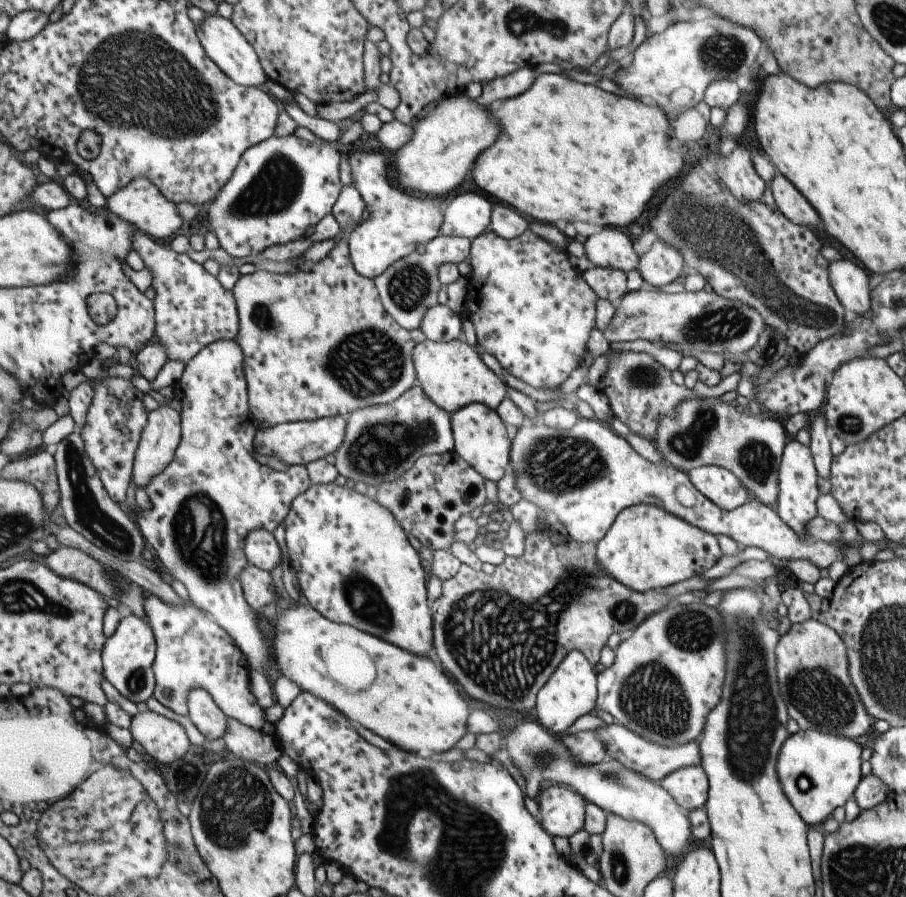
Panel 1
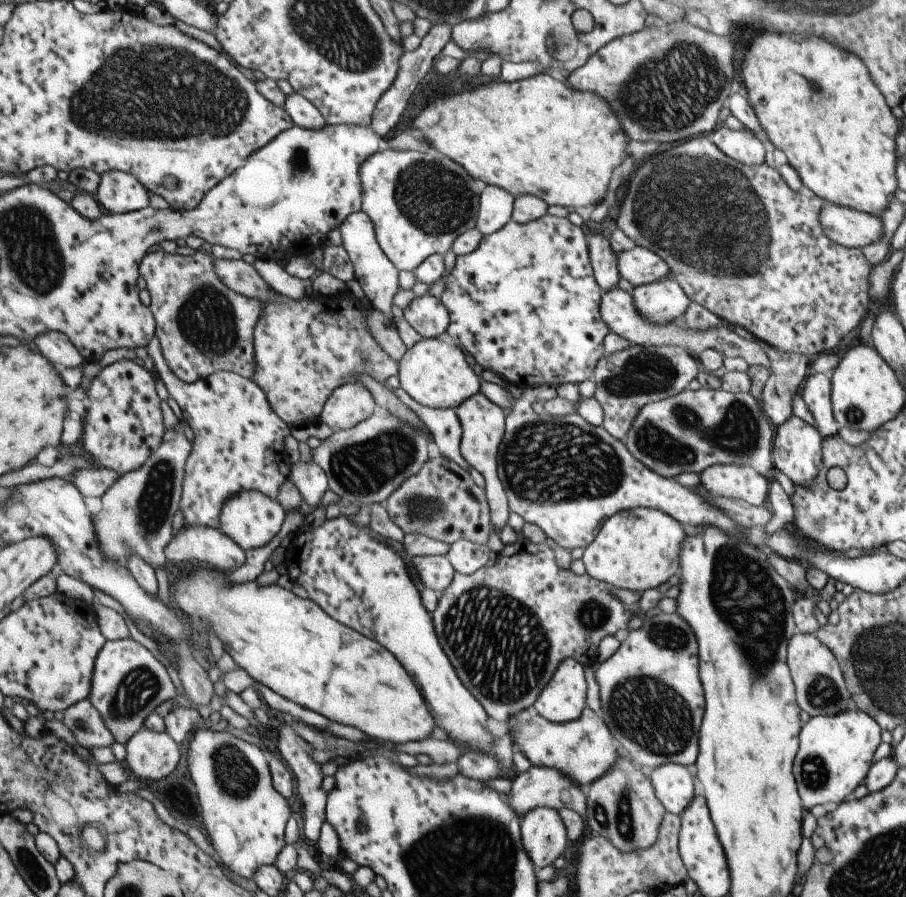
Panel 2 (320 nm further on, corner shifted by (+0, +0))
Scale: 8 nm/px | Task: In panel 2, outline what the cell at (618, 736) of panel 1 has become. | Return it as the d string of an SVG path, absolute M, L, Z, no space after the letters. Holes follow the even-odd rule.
M587 706L577 720L571 722L549 722L537 713L531 716L527 709L523 709L510 716L507 724L513 748L525 756L531 767L556 769L578 787L592 783L604 775L616 762L616 758L623 755L613 742L599 712L593 712Z

